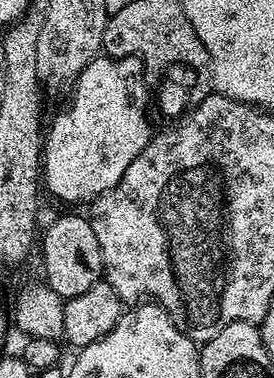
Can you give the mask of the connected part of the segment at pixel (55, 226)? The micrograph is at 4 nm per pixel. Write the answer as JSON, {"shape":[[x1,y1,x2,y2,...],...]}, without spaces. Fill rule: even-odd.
{"shape":[[66,213,63,217,56,218,44,233,45,229,40,237,40,249,42,245,45,285,63,299,84,295,84,291,95,285,104,273,100,243,96,243,96,231,92,231,89,220,85,216,77,217,74,213]]}

